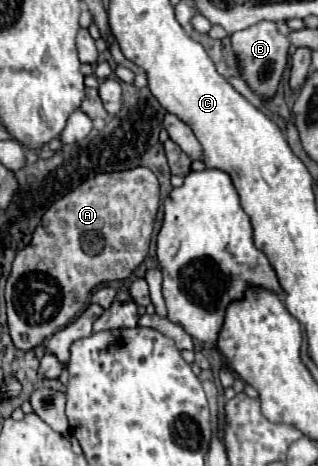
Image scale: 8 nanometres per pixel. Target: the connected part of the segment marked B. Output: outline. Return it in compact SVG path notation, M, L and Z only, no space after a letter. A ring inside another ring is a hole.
M258 22L256 26L250 26L242 32L236 32L230 36L232 40L232 50L234 56L238 60L238 70L240 70L240 78L246 82L246 86L260 96L262 100L270 100L274 98L278 84L282 80L286 62L288 62L288 46L290 40L286 36L282 36L276 28L276 22Z

